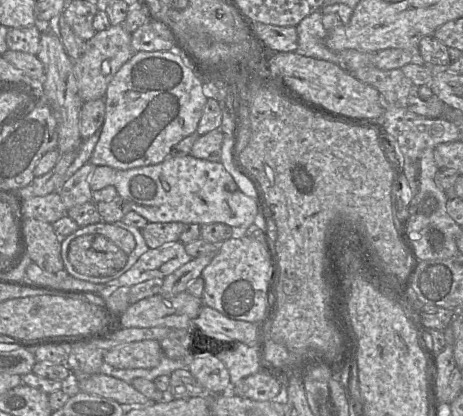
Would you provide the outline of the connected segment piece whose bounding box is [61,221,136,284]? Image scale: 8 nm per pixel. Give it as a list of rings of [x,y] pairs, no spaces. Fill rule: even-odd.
[[[101,221],[99,223],[90,224],[84,227],[79,227],[74,233],[62,238],[61,241],[61,258],[64,263],[64,272],[67,271],[71,276],[81,279],[84,281],[89,281],[92,283],[105,284],[113,280],[113,275],[108,277],[93,277],[88,275],[83,275],[77,272],[71,265],[68,258],[68,249],[70,243],[77,237],[86,234],[100,234],[110,239],[114,244],[116,244],[120,249],[122,249],[127,255],[130,254],[136,245],[135,239],[130,232],[124,230],[115,225],[115,223],[106,223]]]

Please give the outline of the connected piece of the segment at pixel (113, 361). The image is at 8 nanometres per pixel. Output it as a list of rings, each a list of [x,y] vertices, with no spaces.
[[[141,340],[105,351],[103,360],[107,365],[117,369],[150,369],[159,364],[161,357],[159,341]]]

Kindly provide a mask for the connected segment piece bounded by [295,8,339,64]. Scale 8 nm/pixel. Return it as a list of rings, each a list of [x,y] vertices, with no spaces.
[[[321,8],[302,19],[296,26],[296,30],[298,47],[295,52],[297,54],[339,64],[339,52],[331,51],[325,45],[328,31],[322,23]]]

